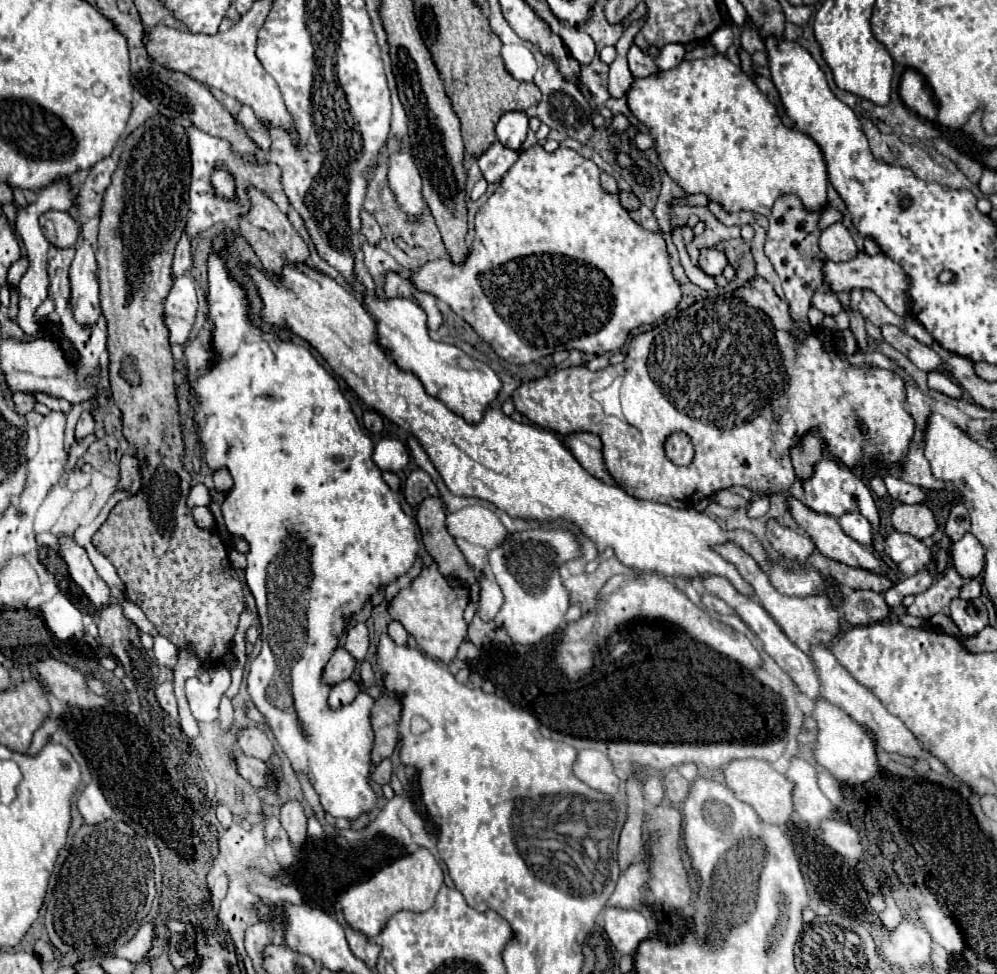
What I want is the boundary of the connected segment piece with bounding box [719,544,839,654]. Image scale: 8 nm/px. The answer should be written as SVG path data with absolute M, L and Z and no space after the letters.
M727 544L727 548L719 548L719 552L723 552L723 556L727 556L727 560L731 560L739 568L739 574L755 588L755 596L763 604L763 608L771 616L775 616L775 620L779 620L779 626L783 628L783 632L787 632L787 638L795 646L803 648L803 652L809 654L811 644L827 644L835 638L839 630L839 612L837 608L831 608L831 602L827 600L827 596L811 596L805 600L795 600L791 596L779 596L779 592L771 588L771 582L767 580L767 576L759 572L759 566L755 564L755 560L751 560L751 556L743 556L743 552L735 548L735 544Z

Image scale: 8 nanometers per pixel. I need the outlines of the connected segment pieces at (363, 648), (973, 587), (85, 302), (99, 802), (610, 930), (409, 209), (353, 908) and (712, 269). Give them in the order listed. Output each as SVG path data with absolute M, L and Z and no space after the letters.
M351 626L351 628L347 630L345 648L355 656L357 662L363 662L369 646L371 646L371 640L369 640L369 630L367 630L367 626Z
M967 580L965 586L961 588L959 598L963 598L963 600L973 600L973 598L977 598L979 594L981 594L981 584L979 584L979 580Z
M85 240L69 268L71 282L71 312L75 320L83 326L91 326L101 316L99 306L99 282L97 282L97 262L91 244Z
M89 784L77 798L77 808L85 824L101 824L113 816L113 810L97 784Z
M607 908L605 910L605 932L611 944L625 956L635 956L637 946L651 938L653 932L647 926L647 920L641 912L635 910L619 910Z
M397 140L387 142L389 148L389 184L397 196L397 202L401 208L415 218L419 214L419 208L423 208L423 196L421 196L421 176L415 168L411 154L403 152Z
M419 848L419 852L413 852L411 856L403 856L393 864L381 868L371 880L349 888L345 894L341 894L339 902L347 924L373 938L385 928L387 920L393 914L401 910L409 910L409 912L429 910L441 886L443 886L443 872L437 860L431 856L429 850Z
M709 248L703 250L699 256L699 268L707 274L707 276L719 276L723 272L723 268L727 266L727 258L723 252Z

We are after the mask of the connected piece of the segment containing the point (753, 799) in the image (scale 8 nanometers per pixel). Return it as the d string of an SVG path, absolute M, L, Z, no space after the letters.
M735 760L725 768L725 784L735 792L735 796L755 808L755 812L761 816L763 822L781 826L787 824L793 814L793 782L777 772L767 760Z

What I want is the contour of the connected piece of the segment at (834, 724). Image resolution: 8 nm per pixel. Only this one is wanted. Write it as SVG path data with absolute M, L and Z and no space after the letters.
M823 698L815 702L813 714L805 718L805 730L813 730L813 728L819 730L819 740L815 742L813 748L815 760L823 768L827 768L841 784L855 786L881 774L881 766L875 756L875 744L867 734L867 730L855 724L855 720L851 720L851 716L847 716L845 712L839 712L839 708L835 708L833 704L827 704L827 700Z

